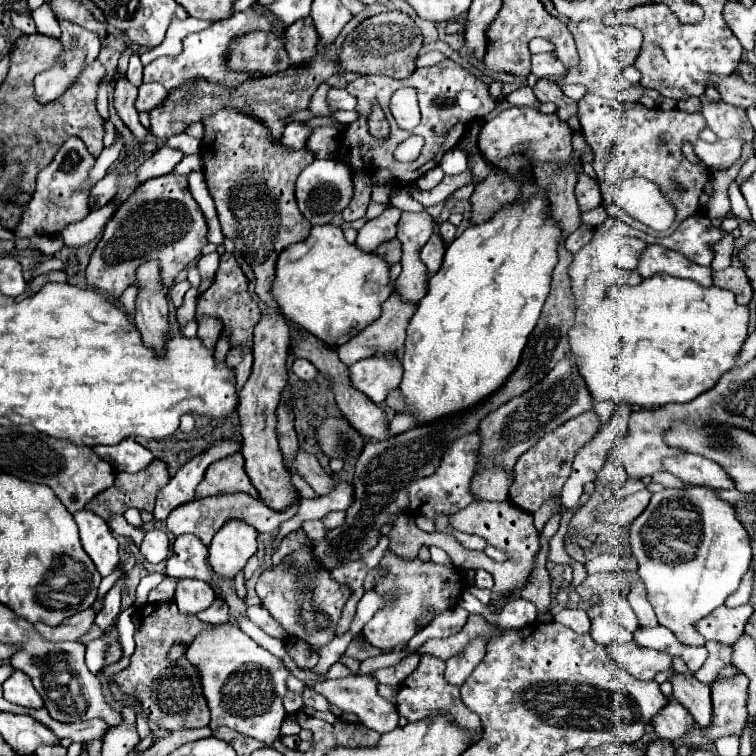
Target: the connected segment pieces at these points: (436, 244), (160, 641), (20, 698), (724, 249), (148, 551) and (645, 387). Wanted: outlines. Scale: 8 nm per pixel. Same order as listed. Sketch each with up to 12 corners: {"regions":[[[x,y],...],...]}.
{"regions":[[[438,233],[420,249],[420,259],[430,273],[440,269],[444,245]],[[174,601],[134,613],[136,651],[112,677],[164,731],[206,727],[190,647],[214,625]],[[24,671],[2,683],[4,699],[22,707],[42,707],[42,697]],[[726,233],[716,247],[712,271],[726,269],[732,263],[734,237]],[[148,531],[140,553],[150,563],[168,557],[170,541],[164,531]],[[654,275],[568,331],[594,401],[692,401],[748,307]]]}

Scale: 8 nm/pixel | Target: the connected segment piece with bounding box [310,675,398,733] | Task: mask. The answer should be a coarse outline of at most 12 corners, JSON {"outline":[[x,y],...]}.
{"outline":[[370,675],[310,685],[378,733],[398,727]]}

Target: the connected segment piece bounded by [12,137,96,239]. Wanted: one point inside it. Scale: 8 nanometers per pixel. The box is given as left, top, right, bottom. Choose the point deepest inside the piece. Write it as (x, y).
(60, 198)

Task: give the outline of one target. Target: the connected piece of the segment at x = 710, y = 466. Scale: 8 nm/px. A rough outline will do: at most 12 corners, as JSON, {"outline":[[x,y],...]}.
{"outline":[[680,453],[662,459],[664,471],[690,485],[732,489],[718,463]]}

